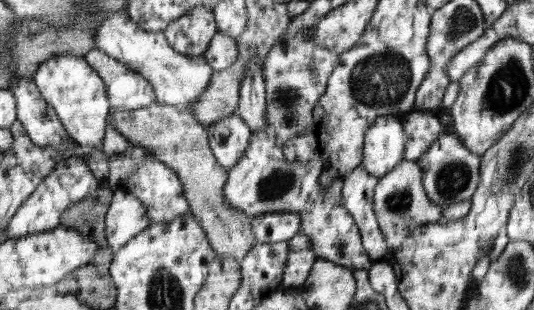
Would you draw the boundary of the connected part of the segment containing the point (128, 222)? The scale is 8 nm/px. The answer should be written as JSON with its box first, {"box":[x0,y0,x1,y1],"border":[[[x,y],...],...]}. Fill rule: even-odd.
{"box":[104,188,151,253],"border":[[[119,188],[109,204],[104,225],[108,246],[115,253],[146,231],[151,226],[151,218],[147,217],[147,208],[138,197]]]}

